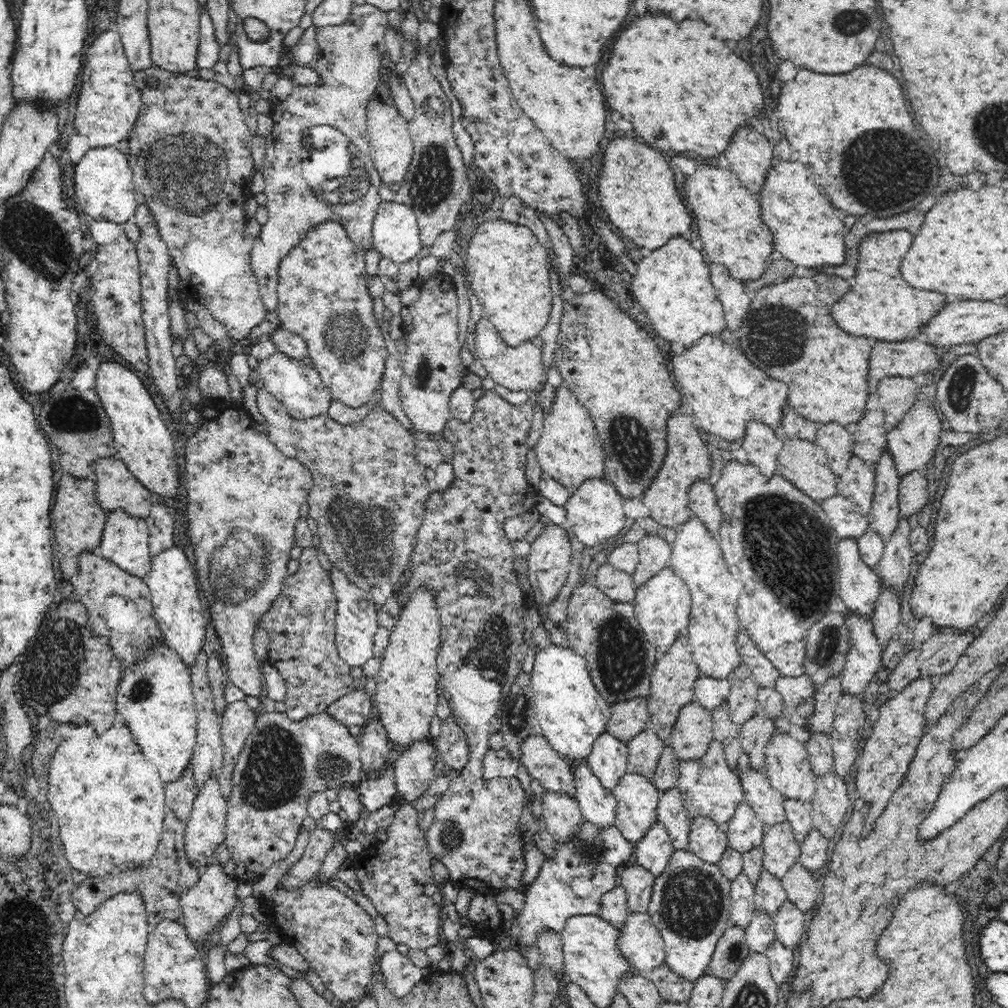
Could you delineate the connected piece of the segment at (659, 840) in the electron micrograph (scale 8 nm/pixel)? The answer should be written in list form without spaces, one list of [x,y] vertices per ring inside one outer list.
[[[658,820],[646,830],[644,838],[636,845],[636,862],[655,877],[662,874],[674,847],[666,827]]]

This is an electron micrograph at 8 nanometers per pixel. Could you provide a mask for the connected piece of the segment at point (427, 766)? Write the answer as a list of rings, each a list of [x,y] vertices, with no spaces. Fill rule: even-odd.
[[[430,740],[407,747],[394,763],[398,796],[406,805],[418,800],[428,784],[436,778],[434,765],[440,759],[439,752]]]

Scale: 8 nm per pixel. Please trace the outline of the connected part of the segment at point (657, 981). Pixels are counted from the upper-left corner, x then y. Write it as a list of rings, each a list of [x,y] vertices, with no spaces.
[[[666,964],[654,968],[647,975],[659,990],[663,1001],[676,1004],[687,1004],[690,1001],[693,982],[674,973]]]

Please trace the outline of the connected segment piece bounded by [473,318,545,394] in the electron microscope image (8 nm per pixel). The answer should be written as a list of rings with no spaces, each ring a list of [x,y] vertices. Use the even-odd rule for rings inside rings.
[[[481,318],[476,323],[474,333],[473,354],[496,384],[501,384],[512,392],[528,390],[533,394],[538,390],[538,386],[545,380],[544,362],[542,351],[532,343],[532,340],[521,342],[518,346],[508,346],[495,326],[486,318]]]

